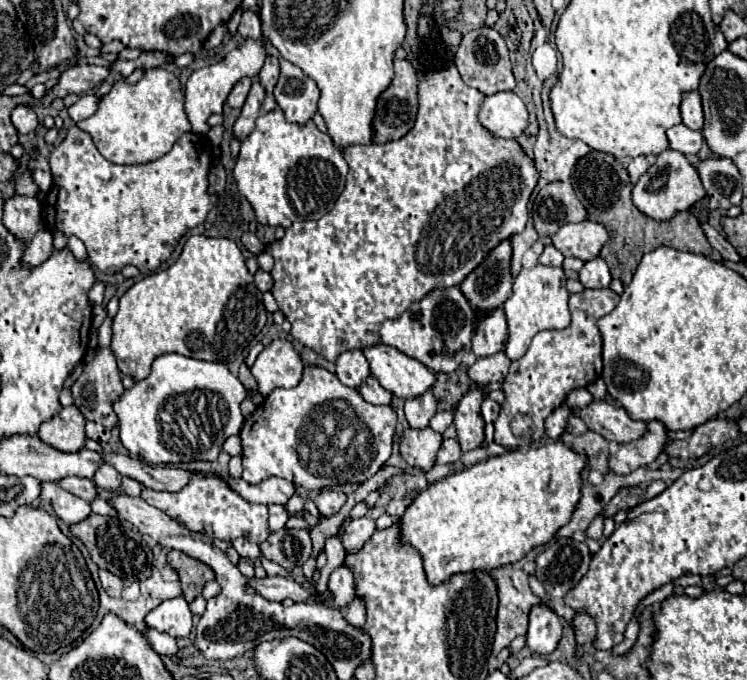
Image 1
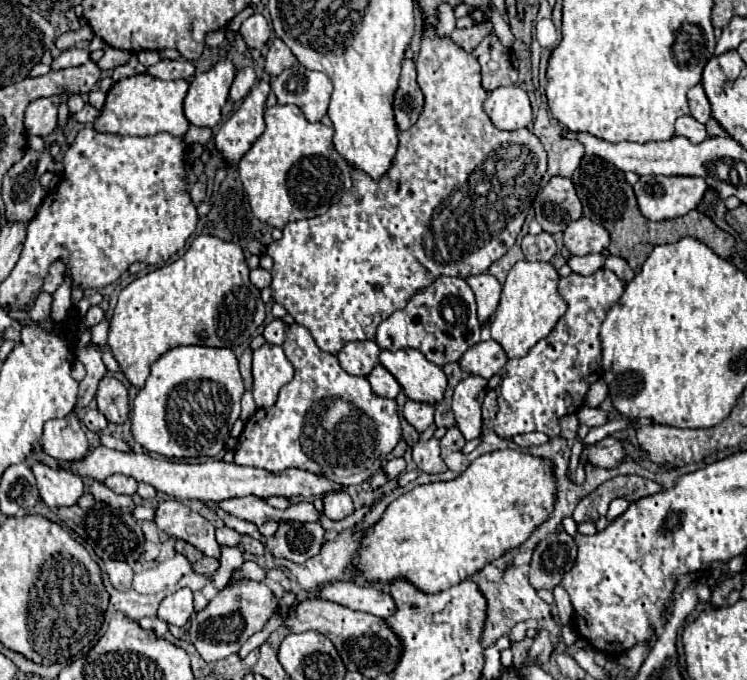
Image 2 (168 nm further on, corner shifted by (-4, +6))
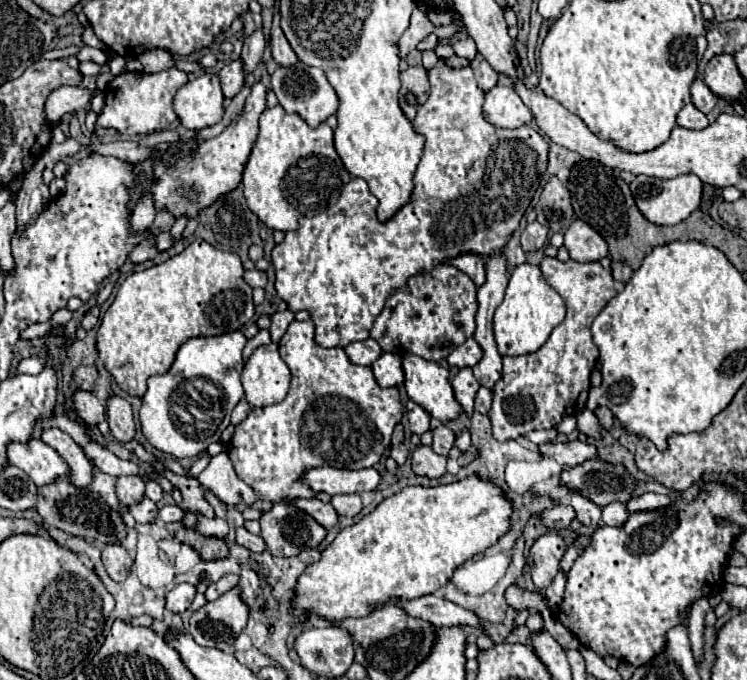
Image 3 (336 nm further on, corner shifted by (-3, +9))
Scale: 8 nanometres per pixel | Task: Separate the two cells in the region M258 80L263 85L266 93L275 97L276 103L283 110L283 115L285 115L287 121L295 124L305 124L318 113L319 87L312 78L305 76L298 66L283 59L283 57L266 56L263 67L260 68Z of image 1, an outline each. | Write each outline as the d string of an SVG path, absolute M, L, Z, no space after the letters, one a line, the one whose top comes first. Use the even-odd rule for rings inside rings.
M266 56L263 67L260 68L258 80L263 85L267 94L272 94L280 76L280 58L277 56Z
M280 57L280 76L272 95L289 122L305 124L318 113L319 87L283 57Z

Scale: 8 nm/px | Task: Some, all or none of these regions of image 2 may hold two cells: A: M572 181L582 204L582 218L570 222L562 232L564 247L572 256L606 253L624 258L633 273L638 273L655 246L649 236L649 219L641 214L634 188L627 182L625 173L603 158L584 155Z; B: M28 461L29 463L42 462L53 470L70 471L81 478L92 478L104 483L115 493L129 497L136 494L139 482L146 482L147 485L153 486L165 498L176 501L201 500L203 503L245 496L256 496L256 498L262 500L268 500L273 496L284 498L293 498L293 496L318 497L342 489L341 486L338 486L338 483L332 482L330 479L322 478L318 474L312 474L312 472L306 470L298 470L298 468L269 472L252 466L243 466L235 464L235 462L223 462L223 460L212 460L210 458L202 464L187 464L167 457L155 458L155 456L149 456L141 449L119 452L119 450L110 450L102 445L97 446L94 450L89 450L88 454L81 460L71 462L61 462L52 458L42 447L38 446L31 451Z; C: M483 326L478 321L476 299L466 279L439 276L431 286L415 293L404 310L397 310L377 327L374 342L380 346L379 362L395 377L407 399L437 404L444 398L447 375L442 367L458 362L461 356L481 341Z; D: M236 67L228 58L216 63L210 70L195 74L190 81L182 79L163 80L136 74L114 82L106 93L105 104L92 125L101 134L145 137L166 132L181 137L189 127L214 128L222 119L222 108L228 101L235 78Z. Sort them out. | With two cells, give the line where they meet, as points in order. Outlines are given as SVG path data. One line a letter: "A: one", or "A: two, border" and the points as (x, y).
A: two, border (582, 216), (584, 215), (598, 222), (608, 231), (609, 245), (607, 253)
B: two, border (104, 482), (109, 475), (119, 473), (132, 477), (137, 483)
C: two, border (380, 349), (395, 350), (402, 347), (412, 347), (418, 349), (430, 361), (441, 367)
D: two, border (190, 81), (184, 96), (183, 111), (184, 116), (191, 124)

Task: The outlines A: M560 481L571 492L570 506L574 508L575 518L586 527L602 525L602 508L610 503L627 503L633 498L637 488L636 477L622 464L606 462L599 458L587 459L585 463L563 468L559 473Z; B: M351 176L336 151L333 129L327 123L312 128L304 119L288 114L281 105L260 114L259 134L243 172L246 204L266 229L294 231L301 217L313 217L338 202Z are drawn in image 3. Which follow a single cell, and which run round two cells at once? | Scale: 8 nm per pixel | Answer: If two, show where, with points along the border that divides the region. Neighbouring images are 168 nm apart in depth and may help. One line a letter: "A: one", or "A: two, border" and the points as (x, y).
A: two, border (571, 492), (573, 490), (578, 491), (601, 508)
B: one

